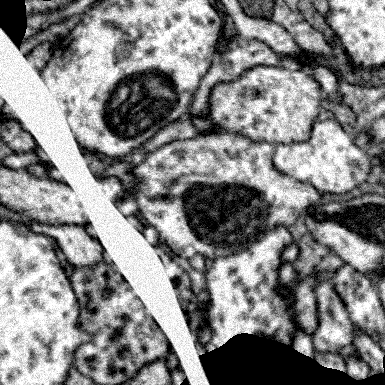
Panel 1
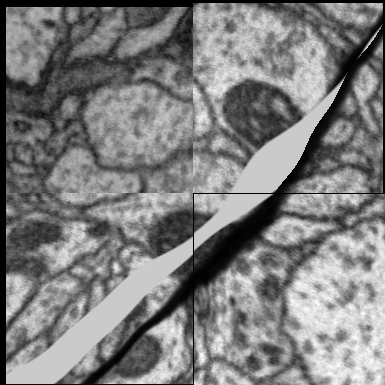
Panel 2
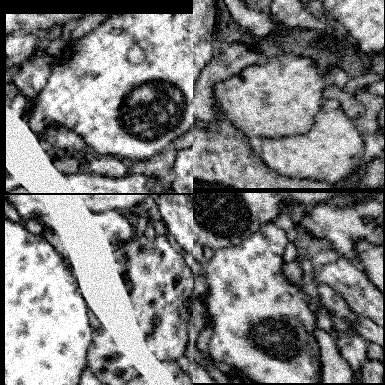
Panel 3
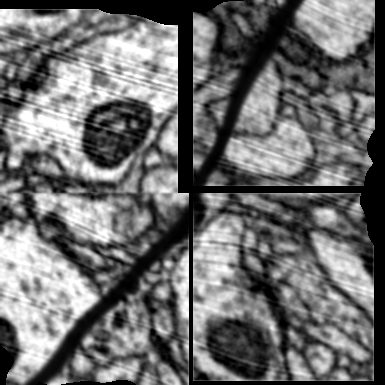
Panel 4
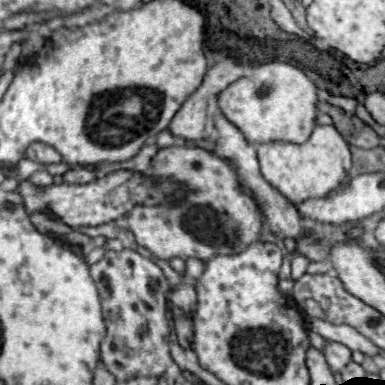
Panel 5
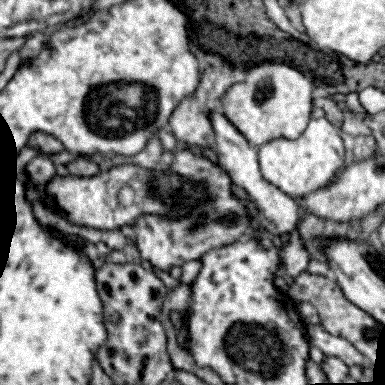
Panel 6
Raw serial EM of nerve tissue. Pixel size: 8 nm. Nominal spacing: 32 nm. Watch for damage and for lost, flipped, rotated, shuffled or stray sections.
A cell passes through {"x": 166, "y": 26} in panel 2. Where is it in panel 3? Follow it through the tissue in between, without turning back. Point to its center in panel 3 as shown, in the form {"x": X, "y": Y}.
{"x": 258, "y": 23}

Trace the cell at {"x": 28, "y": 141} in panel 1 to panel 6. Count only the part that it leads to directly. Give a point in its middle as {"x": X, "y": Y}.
{"x": 45, "y": 144}

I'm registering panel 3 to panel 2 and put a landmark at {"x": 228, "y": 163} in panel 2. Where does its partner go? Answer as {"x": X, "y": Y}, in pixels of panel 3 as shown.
{"x": 187, "y": 154}

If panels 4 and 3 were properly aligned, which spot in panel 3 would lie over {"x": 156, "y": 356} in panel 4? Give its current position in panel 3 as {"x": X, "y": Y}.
{"x": 187, "y": 361}

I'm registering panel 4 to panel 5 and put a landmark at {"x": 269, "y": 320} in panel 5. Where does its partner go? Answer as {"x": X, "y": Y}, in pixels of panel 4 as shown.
{"x": 244, "y": 311}

